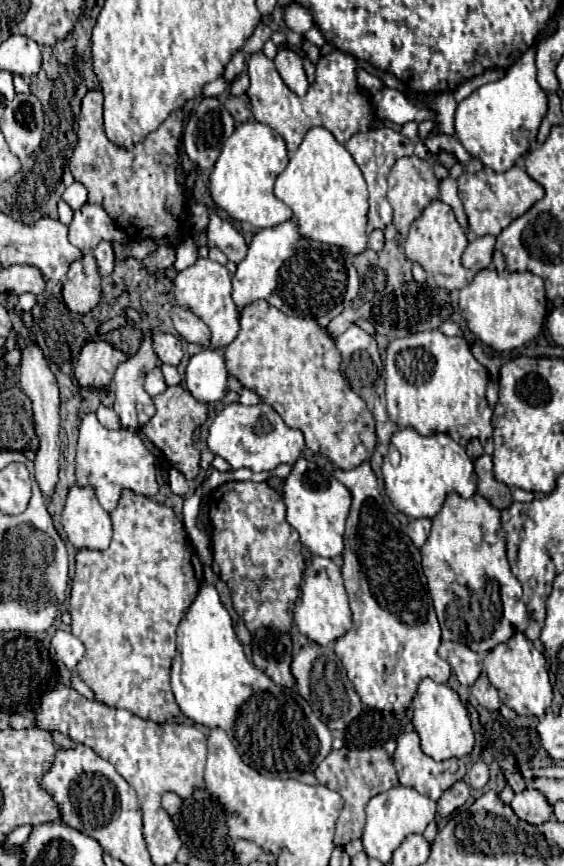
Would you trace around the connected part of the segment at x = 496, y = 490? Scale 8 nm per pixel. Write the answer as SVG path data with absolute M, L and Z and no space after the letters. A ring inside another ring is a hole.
M482 454L474 462L474 466L476 466L476 474L478 474L478 494L484 496L498 510L508 508L512 504L510 488L494 478L494 472L492 472L492 456L490 454Z

